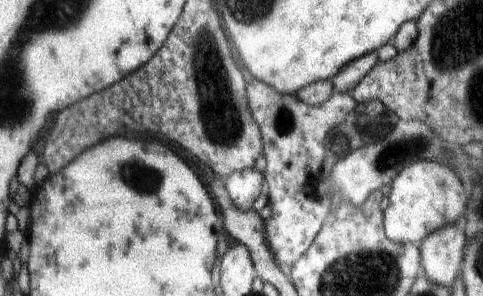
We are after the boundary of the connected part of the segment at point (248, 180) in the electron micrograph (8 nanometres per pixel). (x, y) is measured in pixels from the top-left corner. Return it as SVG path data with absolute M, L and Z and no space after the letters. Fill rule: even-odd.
M256 168L234 172L225 179L225 186L231 202L240 211L249 211L257 200L263 186L264 175Z

